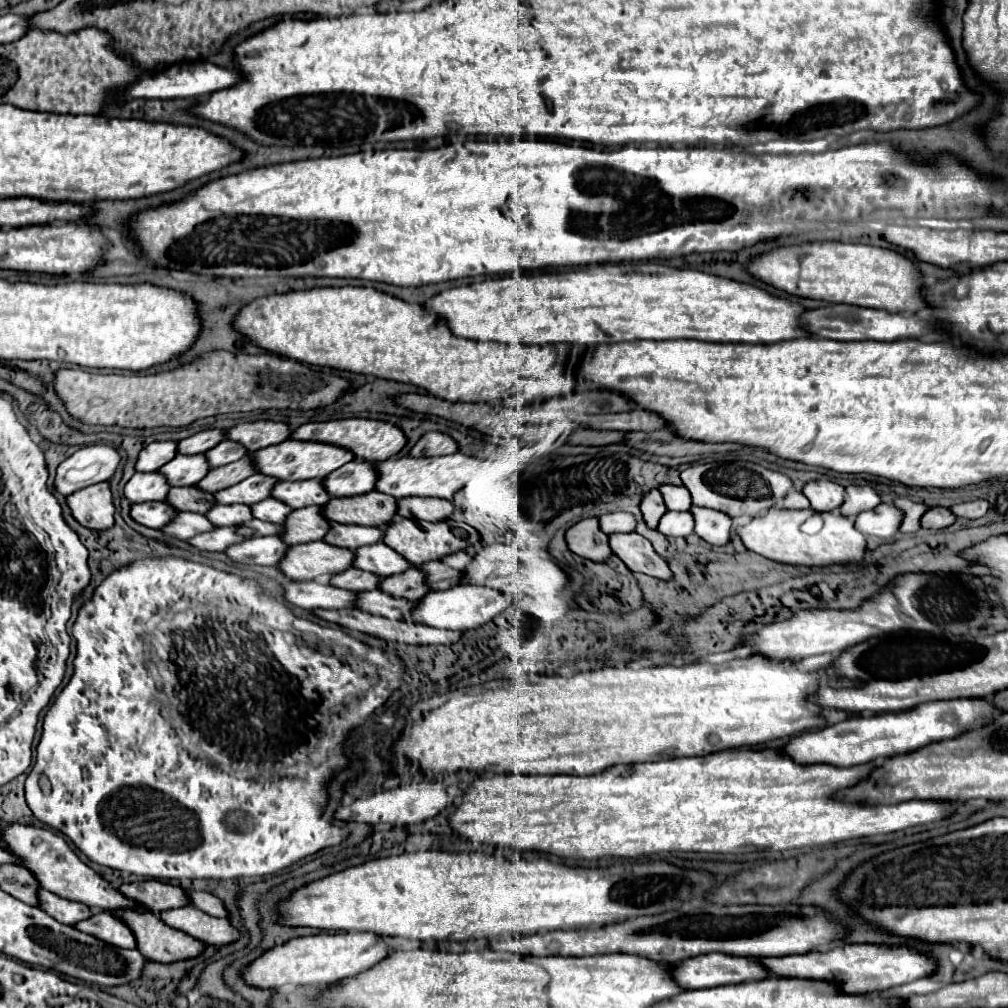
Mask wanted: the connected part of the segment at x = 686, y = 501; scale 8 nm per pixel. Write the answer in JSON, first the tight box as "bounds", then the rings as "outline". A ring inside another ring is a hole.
{"bounds":[660,484,692,510],"outline":[[[664,484],[660,486],[660,492],[664,496],[664,502],[666,502],[666,508],[668,510],[690,510],[692,506],[692,498],[688,494],[688,488],[684,486],[670,486],[670,484]]]}

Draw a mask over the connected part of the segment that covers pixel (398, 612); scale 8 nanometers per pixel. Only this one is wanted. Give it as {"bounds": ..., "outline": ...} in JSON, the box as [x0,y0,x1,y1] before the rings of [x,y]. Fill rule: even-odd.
{"bounds":[354,590,412,620],"outline":[[[368,590],[368,592],[360,592],[356,596],[354,606],[358,610],[374,614],[374,616],[402,620],[404,614],[408,614],[408,606],[412,606],[412,602],[404,602],[402,598],[392,598],[392,596],[384,594],[382,590]]]}

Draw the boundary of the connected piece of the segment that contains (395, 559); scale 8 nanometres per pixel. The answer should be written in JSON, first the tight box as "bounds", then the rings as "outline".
{"bounds":[352,542,410,576],"outline":[[[376,542],[376,544],[354,550],[352,566],[358,570],[372,572],[376,576],[392,576],[392,574],[400,574],[410,568],[410,564],[404,562],[400,554],[384,546],[384,542]]]}

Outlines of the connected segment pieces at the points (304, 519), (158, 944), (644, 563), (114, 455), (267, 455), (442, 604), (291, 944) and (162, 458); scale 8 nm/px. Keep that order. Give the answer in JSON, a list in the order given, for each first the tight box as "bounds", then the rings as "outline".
[{"bounds":[280,506,330,546],"outline":[[[306,506],[286,516],[284,532],[280,532],[280,538],[284,538],[284,544],[296,546],[312,540],[322,540],[328,528],[330,528],[330,522],[320,514],[320,508]]]},{"bounds":[110,910,204,962],"outline":[[[110,910],[118,916],[134,934],[136,948],[140,954],[154,962],[178,962],[184,958],[194,958],[202,952],[204,944],[180,930],[172,930],[160,922],[158,914],[142,910]]]},{"bounds":[608,532,672,580],"outline":[[[614,532],[608,534],[608,542],[612,554],[616,554],[632,572],[642,572],[662,580],[672,578],[668,564],[662,560],[662,556],[654,552],[652,544],[644,536],[636,532],[626,532],[626,534]]]},{"bounds":[54,446,120,496],"outline":[[[82,446],[56,468],[54,490],[62,496],[70,496],[76,490],[110,480],[118,468],[118,462],[120,456],[112,446]]]},{"bounds":[248,440,354,480],"outline":[[[284,440],[276,446],[268,446],[264,450],[256,450],[248,454],[254,470],[264,476],[272,476],[276,480],[310,480],[310,478],[324,478],[324,474],[330,474],[332,470],[344,466],[346,462],[354,460],[354,454],[332,446],[332,444],[314,444],[314,442],[292,442]]]},{"bounds":[406,584,510,632],"outline":[[[458,584],[442,592],[428,592],[424,598],[414,602],[414,608],[410,610],[406,622],[464,632],[464,630],[472,630],[472,628],[478,628],[490,622],[494,616],[504,612],[508,604],[510,604],[510,598],[506,594],[496,594],[496,590],[488,590],[482,586],[460,586]]]},{"bounds":[240,932,390,988],"outline":[[[368,932],[300,936],[270,948],[260,958],[246,964],[240,974],[248,986],[256,988],[280,988],[284,984],[310,988],[316,984],[334,984],[342,978],[360,974],[368,970],[368,966],[374,966],[388,952],[390,946],[386,942],[380,942],[380,936]]]},{"bounds":[136,442,176,472],"outline":[[[152,442],[148,444],[136,460],[136,472],[156,472],[164,462],[176,456],[176,442]]]}]

